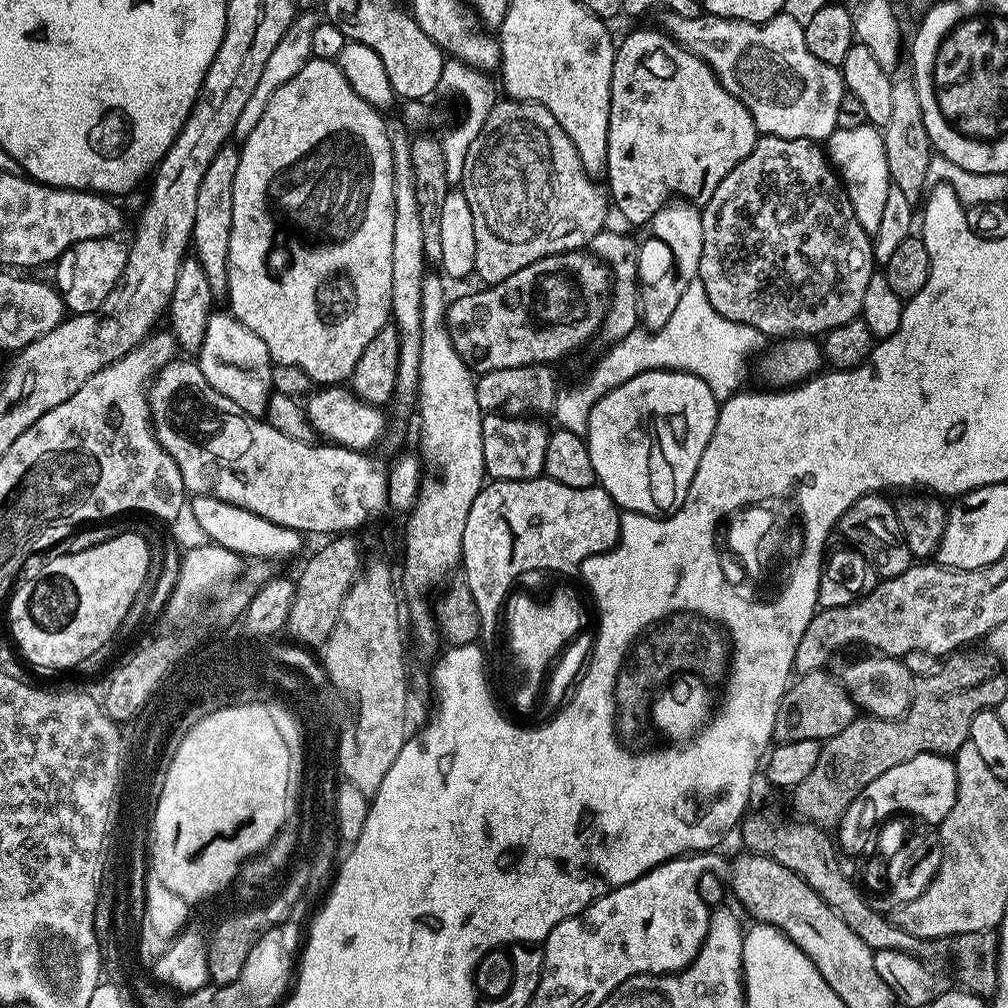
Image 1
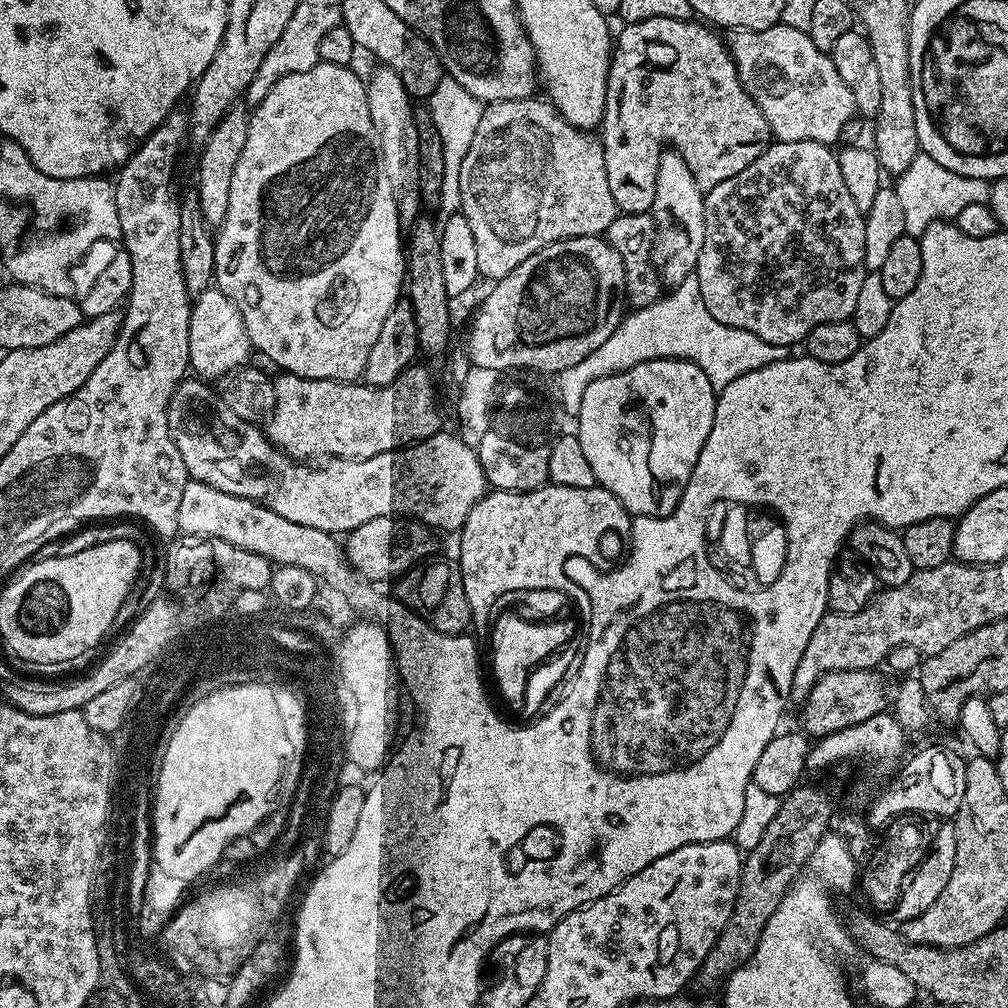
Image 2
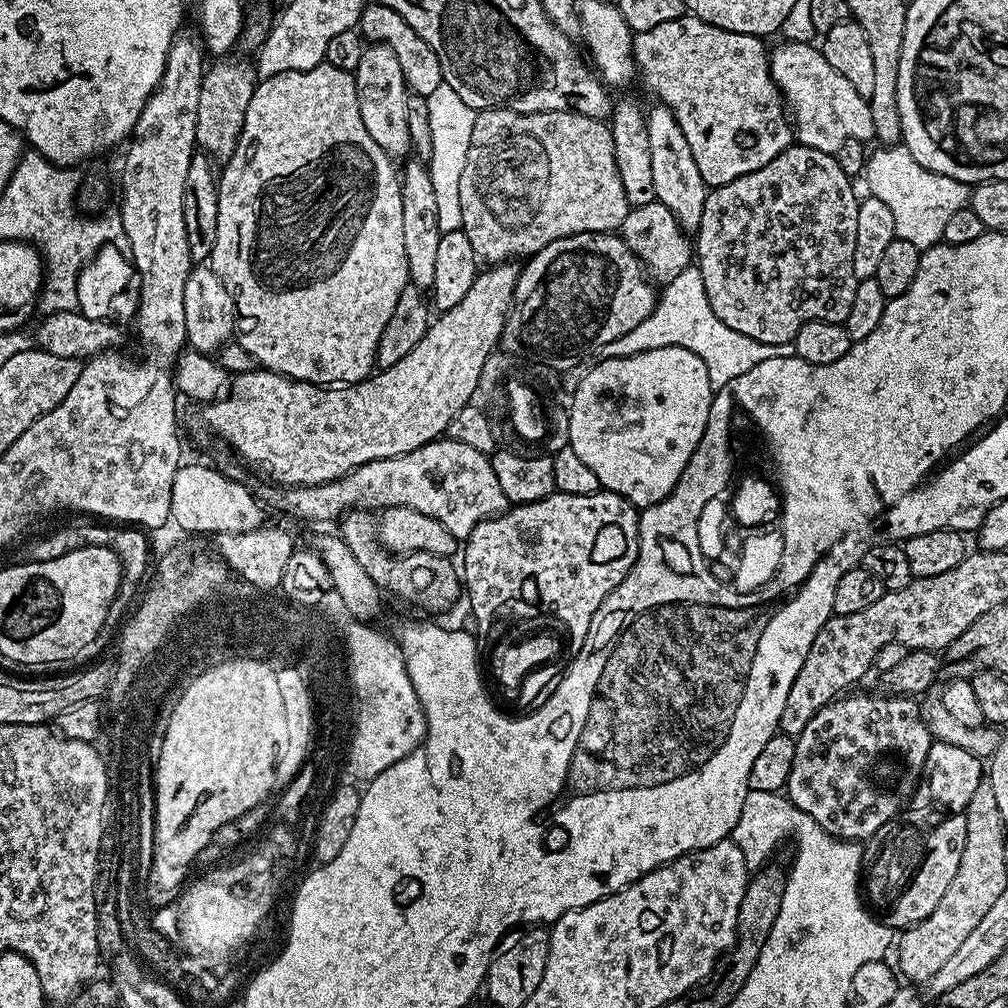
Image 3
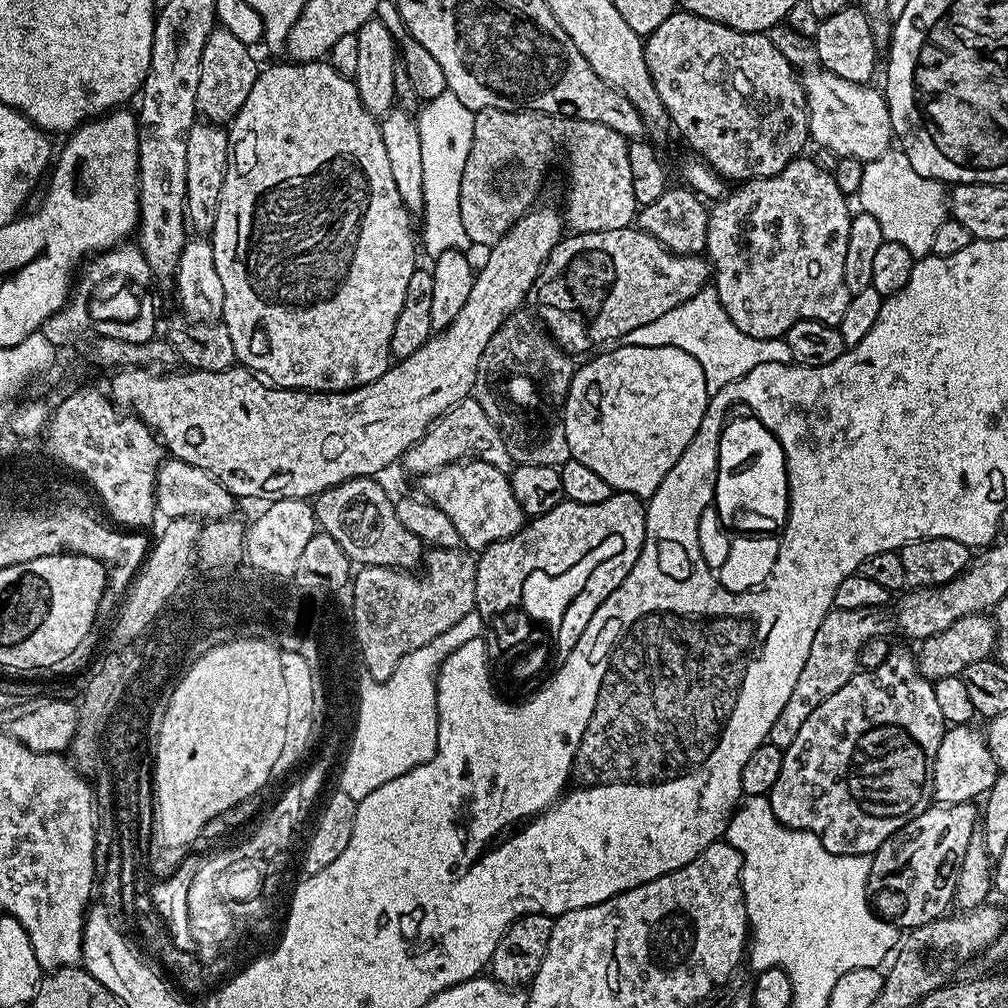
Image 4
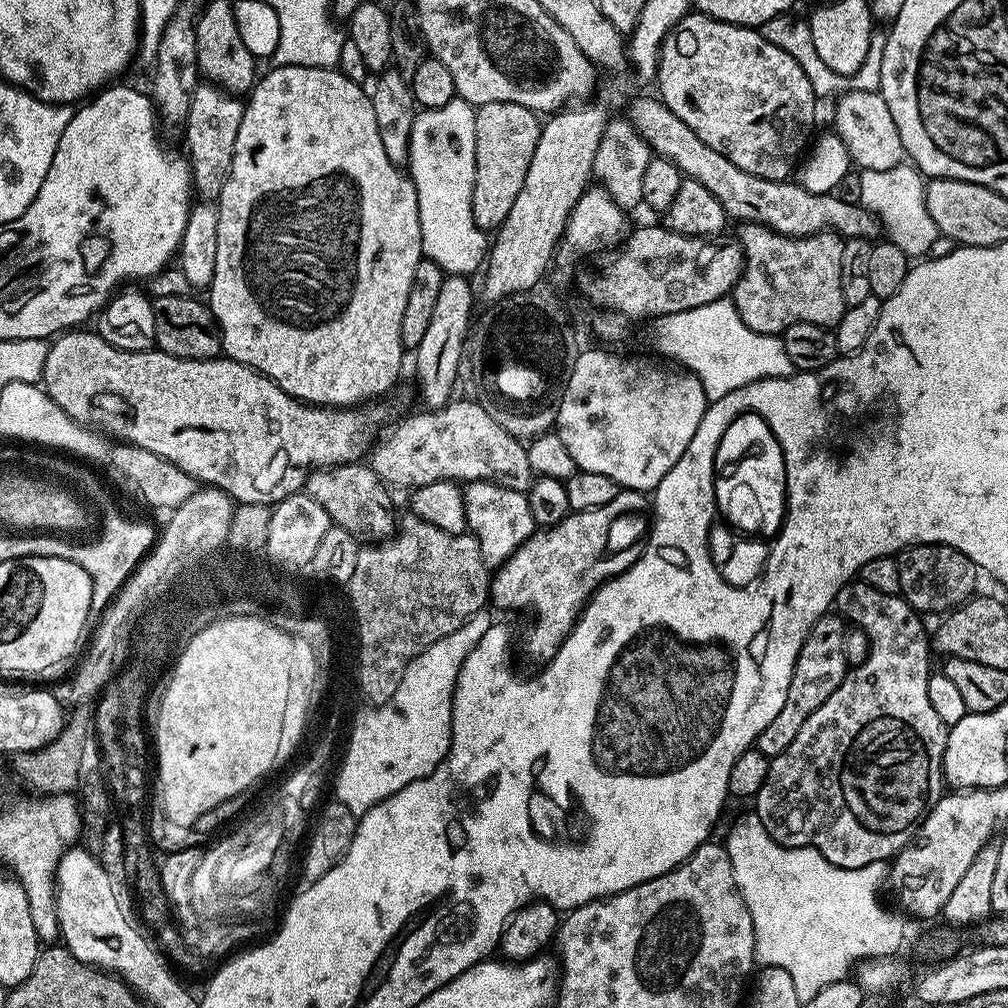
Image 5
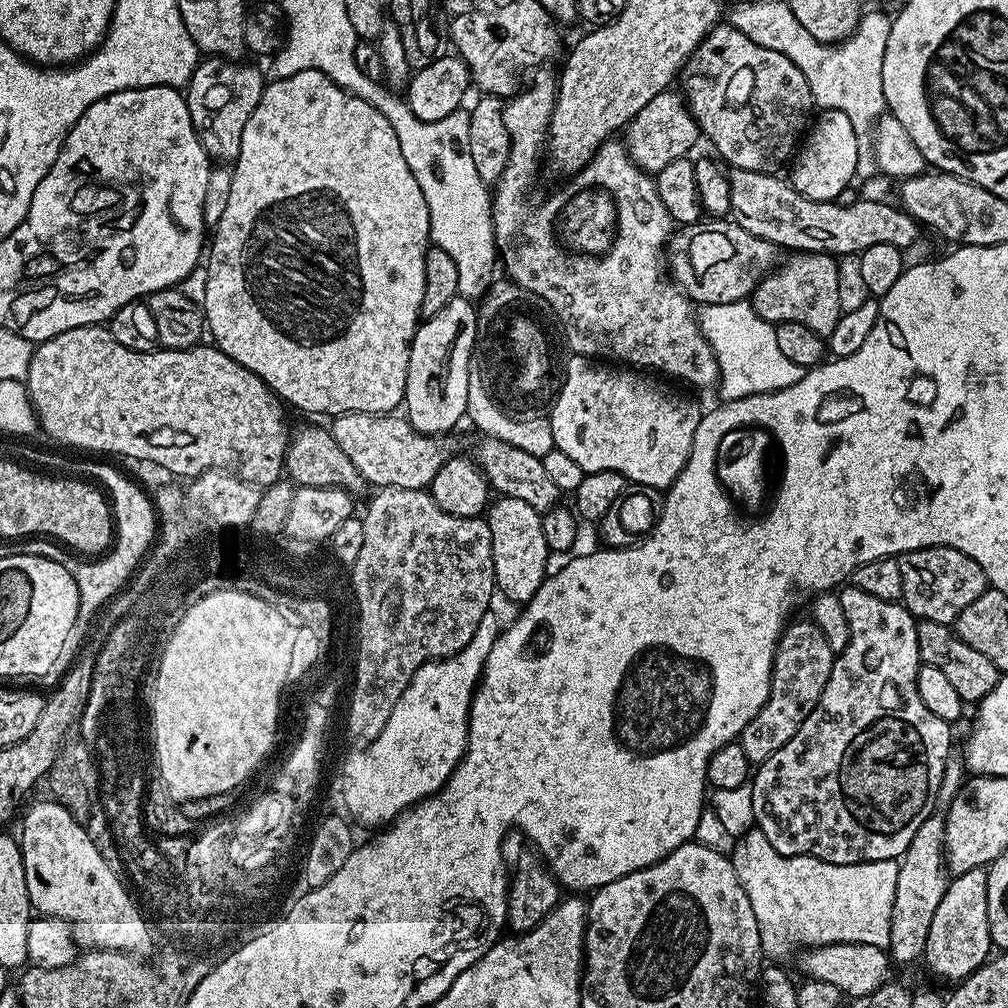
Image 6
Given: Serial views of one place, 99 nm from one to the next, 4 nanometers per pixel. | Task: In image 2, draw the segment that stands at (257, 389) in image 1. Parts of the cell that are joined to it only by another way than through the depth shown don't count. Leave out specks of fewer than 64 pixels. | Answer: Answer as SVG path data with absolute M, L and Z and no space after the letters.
M213 286L199 293L192 300L192 313L188 319L190 326L190 358L191 371L200 378L219 378L235 368L245 367L251 361L254 351L248 331L244 325L242 314L236 303Z

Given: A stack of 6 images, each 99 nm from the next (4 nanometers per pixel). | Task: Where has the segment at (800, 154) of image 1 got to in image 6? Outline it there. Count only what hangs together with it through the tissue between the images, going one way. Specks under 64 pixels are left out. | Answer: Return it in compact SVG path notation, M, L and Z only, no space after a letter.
M798 252L789 257L785 264L783 261L765 276L752 292L750 303L763 320L802 322L802 326L810 326L810 330L827 338L834 326L838 326L838 318L842 315L838 306L837 257L824 252Z

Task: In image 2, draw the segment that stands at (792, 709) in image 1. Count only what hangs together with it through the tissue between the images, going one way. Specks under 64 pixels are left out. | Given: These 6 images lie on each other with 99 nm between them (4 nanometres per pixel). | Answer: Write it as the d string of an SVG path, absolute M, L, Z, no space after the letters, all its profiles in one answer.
M863 668L838 670L820 676L799 709L800 720L804 723L803 731L809 737L819 738L838 730L846 730L850 726L858 726L858 722L866 722L866 718L874 718L874 714L888 712L894 692L891 687L888 689L888 684L884 681L885 673L881 672Z

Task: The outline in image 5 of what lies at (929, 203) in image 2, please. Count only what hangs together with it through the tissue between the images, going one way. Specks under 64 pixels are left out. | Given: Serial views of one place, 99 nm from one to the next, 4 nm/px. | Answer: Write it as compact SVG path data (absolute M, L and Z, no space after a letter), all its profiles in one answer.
M908 162L890 170L863 170L860 176L860 204L877 217L883 235L888 235L885 236L887 243L898 246L898 250L905 252L909 258L927 257L930 246L934 246L934 238L940 236L940 231L938 226L934 226L934 218L930 218L930 210L926 210L925 177Z

